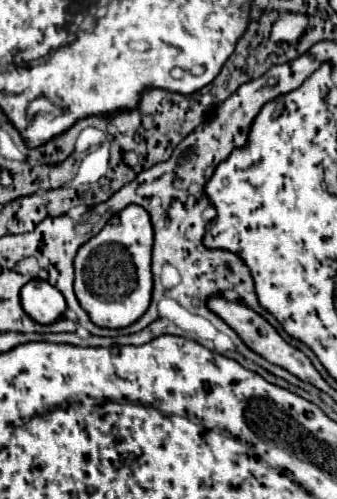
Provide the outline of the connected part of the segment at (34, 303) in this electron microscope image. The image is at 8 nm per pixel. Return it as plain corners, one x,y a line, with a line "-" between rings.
33,279
21,289
21,305
25,313
41,325
55,323
67,309
61,291
41,279

